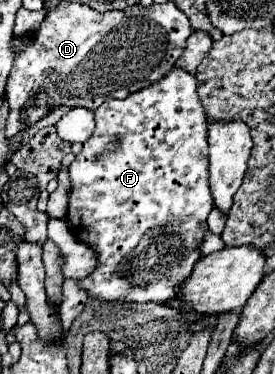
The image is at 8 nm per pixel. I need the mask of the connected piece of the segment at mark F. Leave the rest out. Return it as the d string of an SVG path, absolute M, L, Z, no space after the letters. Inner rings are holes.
M172 67L168 75L164 75L160 81L156 81L154 85L136 91L134 95L128 95L126 99L110 99L106 103L102 103L102 107L98 107L94 111L96 115L96 129L92 133L92 137L84 143L82 151L76 155L76 159L72 161L72 165L68 167L68 175L70 175L70 197L68 197L68 213L66 213L66 223L70 233L76 237L76 241L88 245L94 253L96 253L96 267L90 275L86 275L84 279L78 279L76 283L94 299L98 301L122 301L122 303L168 303L172 299L178 297L178 287L182 287L182 283L190 277L190 271L194 269L194 263L200 259L200 243L208 231L206 225L206 217L208 213L214 209L214 201L212 201L212 193L208 187L208 155L206 155L206 131L208 131L208 119L204 113L204 107L196 95L196 79L194 75L190 75L188 71L182 71L182 67ZM118 135L122 139L122 143L118 147L112 145L112 137Z

